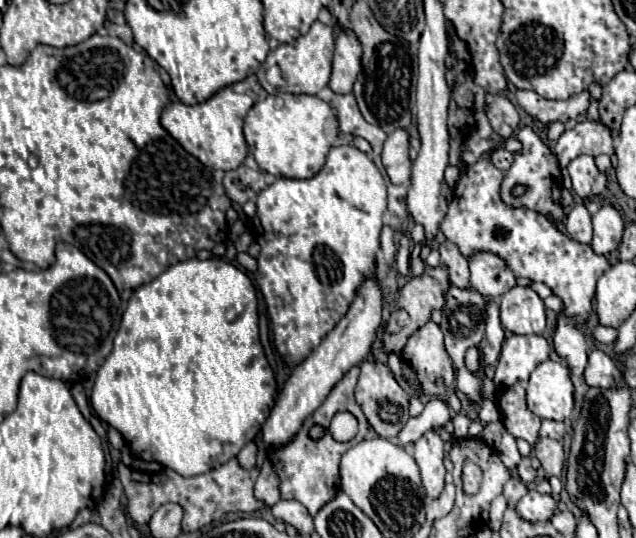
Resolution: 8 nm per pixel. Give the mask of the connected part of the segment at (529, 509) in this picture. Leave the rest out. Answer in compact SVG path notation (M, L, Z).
M529 490L517 504L515 504L515 512L519 514L519 518L527 520L527 522L539 522L539 520L549 520L555 512L557 504L551 496L547 494L539 494L535 490Z

